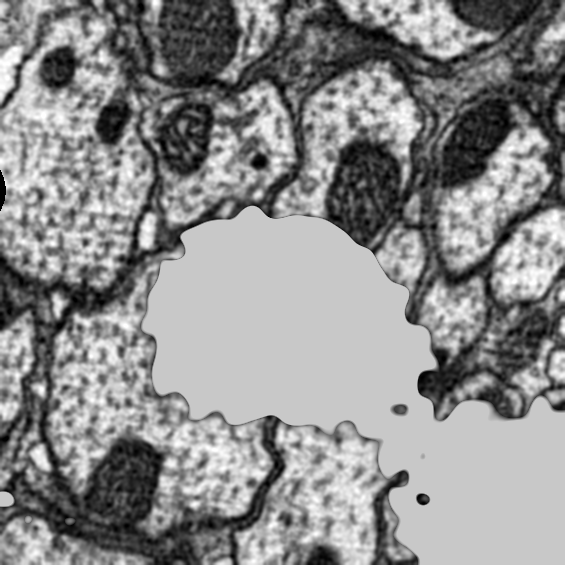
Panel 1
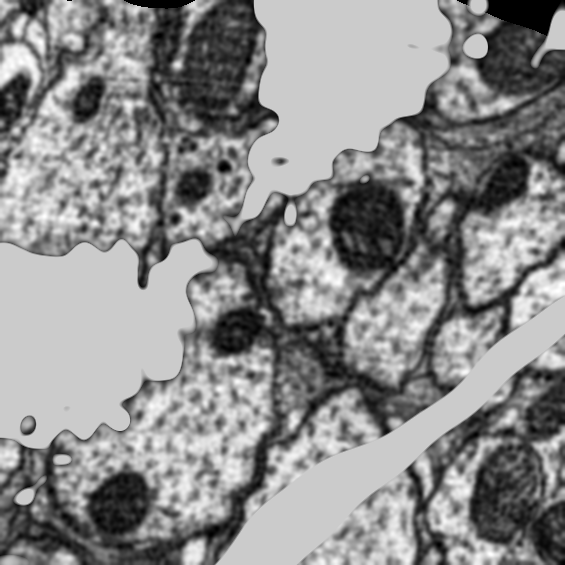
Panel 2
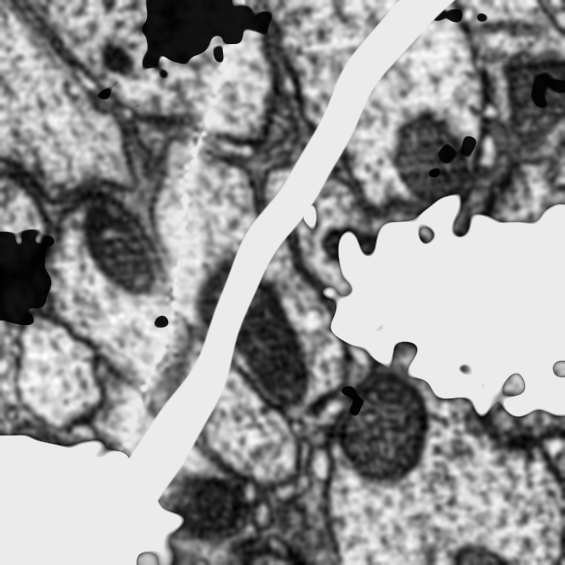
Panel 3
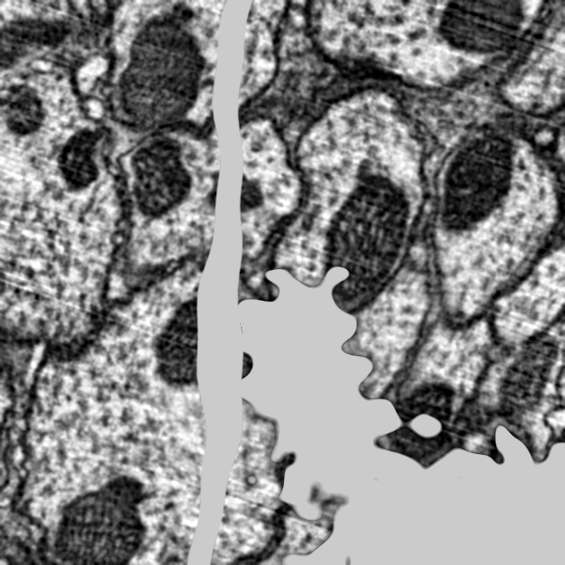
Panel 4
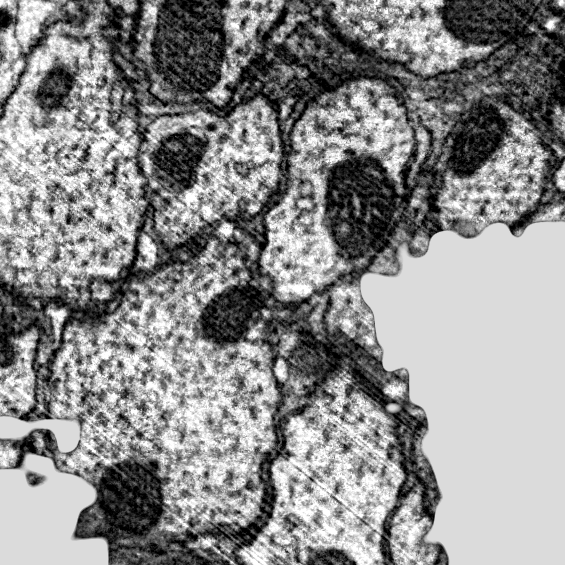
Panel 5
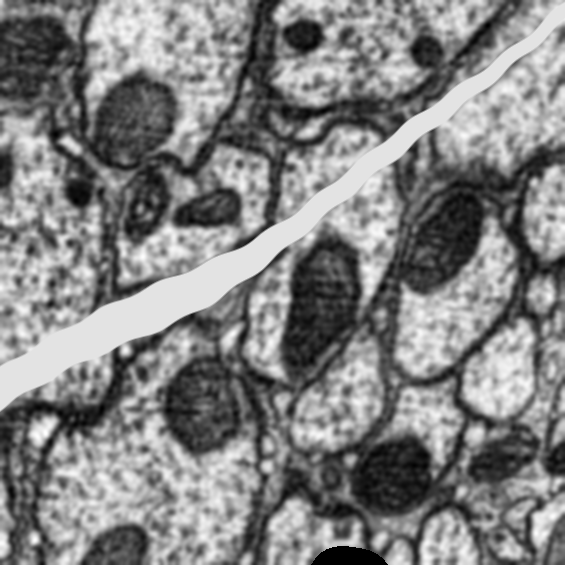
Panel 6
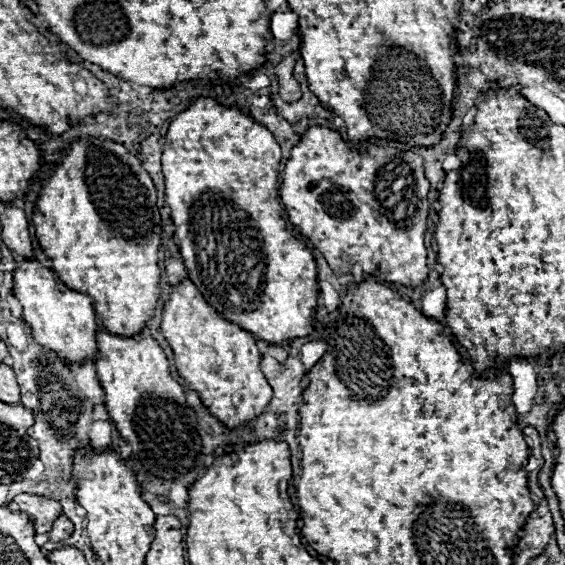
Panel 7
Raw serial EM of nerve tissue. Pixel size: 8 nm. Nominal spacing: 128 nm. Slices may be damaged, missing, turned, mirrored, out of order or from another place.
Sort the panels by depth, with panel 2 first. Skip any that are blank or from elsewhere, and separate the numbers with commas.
2, 5, 1, 4, 7, 6, 3

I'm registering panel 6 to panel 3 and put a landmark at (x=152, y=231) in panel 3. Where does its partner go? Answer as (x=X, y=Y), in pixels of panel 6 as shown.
(x=399, y=245)

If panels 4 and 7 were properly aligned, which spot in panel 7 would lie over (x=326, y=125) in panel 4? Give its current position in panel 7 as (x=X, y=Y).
(x=248, y=124)

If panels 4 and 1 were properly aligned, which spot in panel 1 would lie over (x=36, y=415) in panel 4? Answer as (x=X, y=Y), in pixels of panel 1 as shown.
(x=54, y=382)

